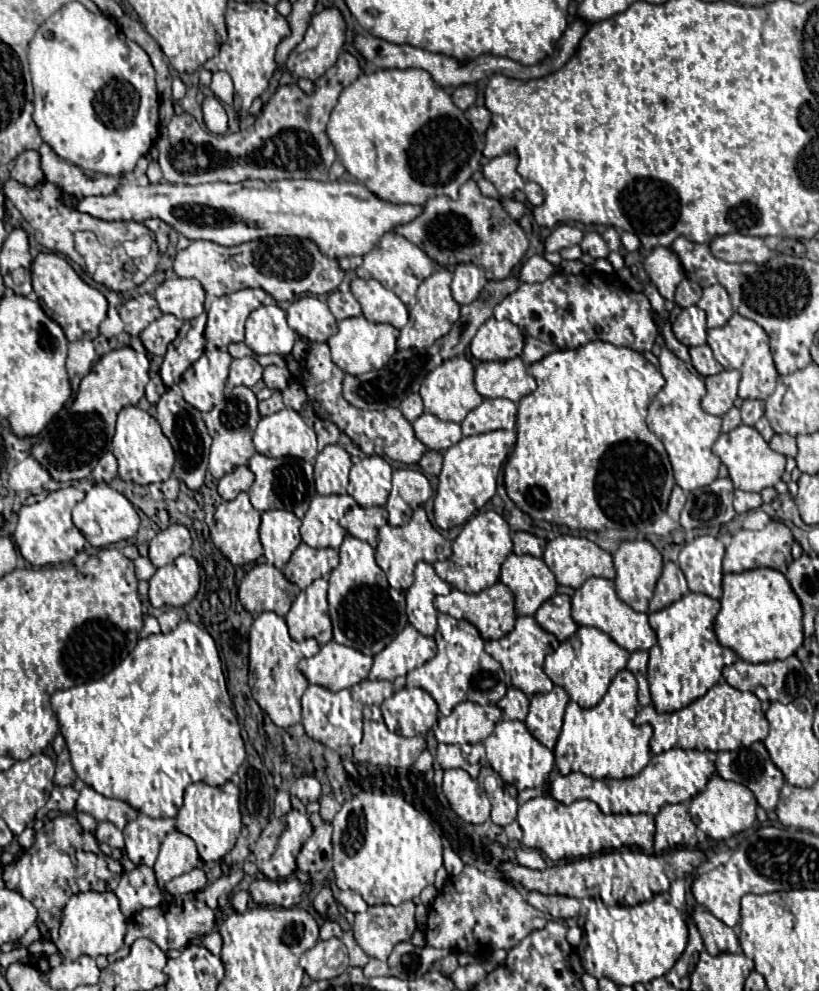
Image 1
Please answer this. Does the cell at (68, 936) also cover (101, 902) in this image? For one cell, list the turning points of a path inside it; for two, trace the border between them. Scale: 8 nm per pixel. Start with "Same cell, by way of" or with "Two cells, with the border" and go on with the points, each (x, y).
Same cell, by way of (73, 917)

